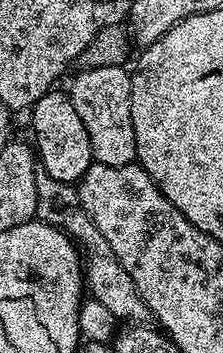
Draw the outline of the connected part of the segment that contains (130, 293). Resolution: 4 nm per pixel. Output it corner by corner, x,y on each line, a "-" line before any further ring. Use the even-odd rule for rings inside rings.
36,169
37,176
37,208
35,218
49,224
70,236
71,241
79,247
83,263
85,290
94,301
105,304
109,312
123,324
143,324
151,318
151,309
145,304
141,292
137,292
137,284
133,284
133,276
125,272
125,268
117,260
113,248
109,248
109,240
101,236
101,232
93,224
93,220
83,211
79,199
79,191
72,183
53,180
49,172

